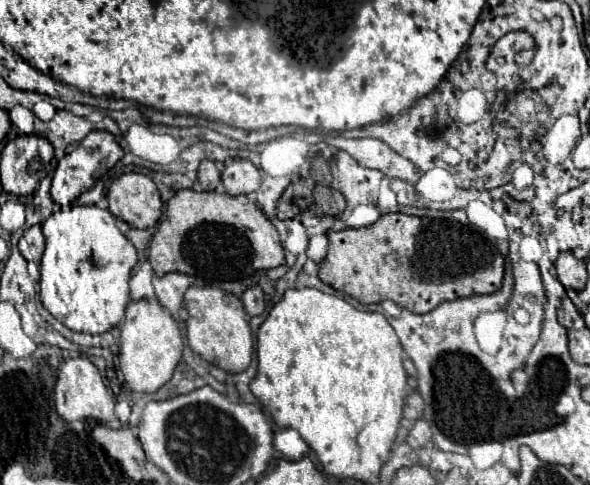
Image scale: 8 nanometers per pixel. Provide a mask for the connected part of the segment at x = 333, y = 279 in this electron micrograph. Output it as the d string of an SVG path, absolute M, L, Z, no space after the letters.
M390 213L372 227L330 231L328 239L330 251L320 263L320 279L366 305L390 299L412 313L428 313L444 301L488 295L502 287L504 257L500 251L494 253L472 227L456 221Z

